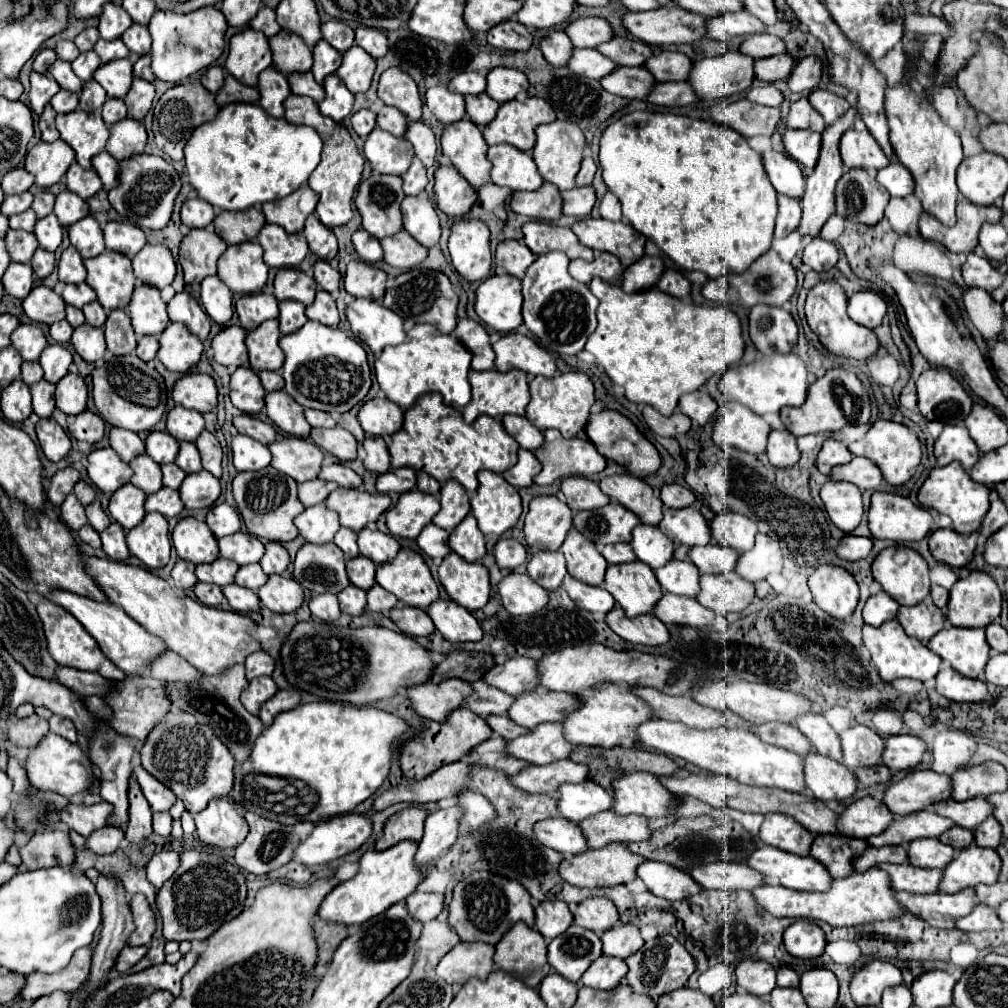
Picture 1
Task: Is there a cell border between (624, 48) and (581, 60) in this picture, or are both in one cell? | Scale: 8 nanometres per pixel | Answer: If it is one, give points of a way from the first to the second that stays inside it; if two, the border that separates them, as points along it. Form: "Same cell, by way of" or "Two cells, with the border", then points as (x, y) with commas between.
Two cells, with the border (596, 48), (602, 55), (609, 57), (621, 66)

